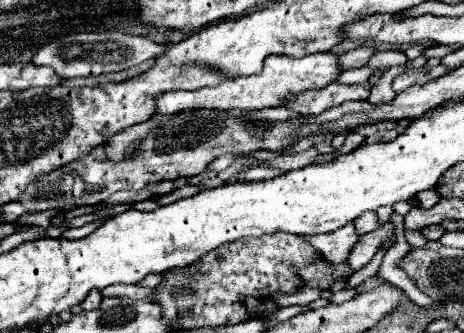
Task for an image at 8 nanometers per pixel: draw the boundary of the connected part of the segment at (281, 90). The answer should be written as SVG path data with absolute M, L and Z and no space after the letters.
M310 54L302 58L290 56L266 56L264 68L252 76L226 78L222 76L218 86L200 88L194 92L164 92L156 96L156 116L170 116L182 112L182 108L216 108L216 110L260 110L280 106L288 94L298 94L310 88L324 88L340 74L338 56L334 54Z

